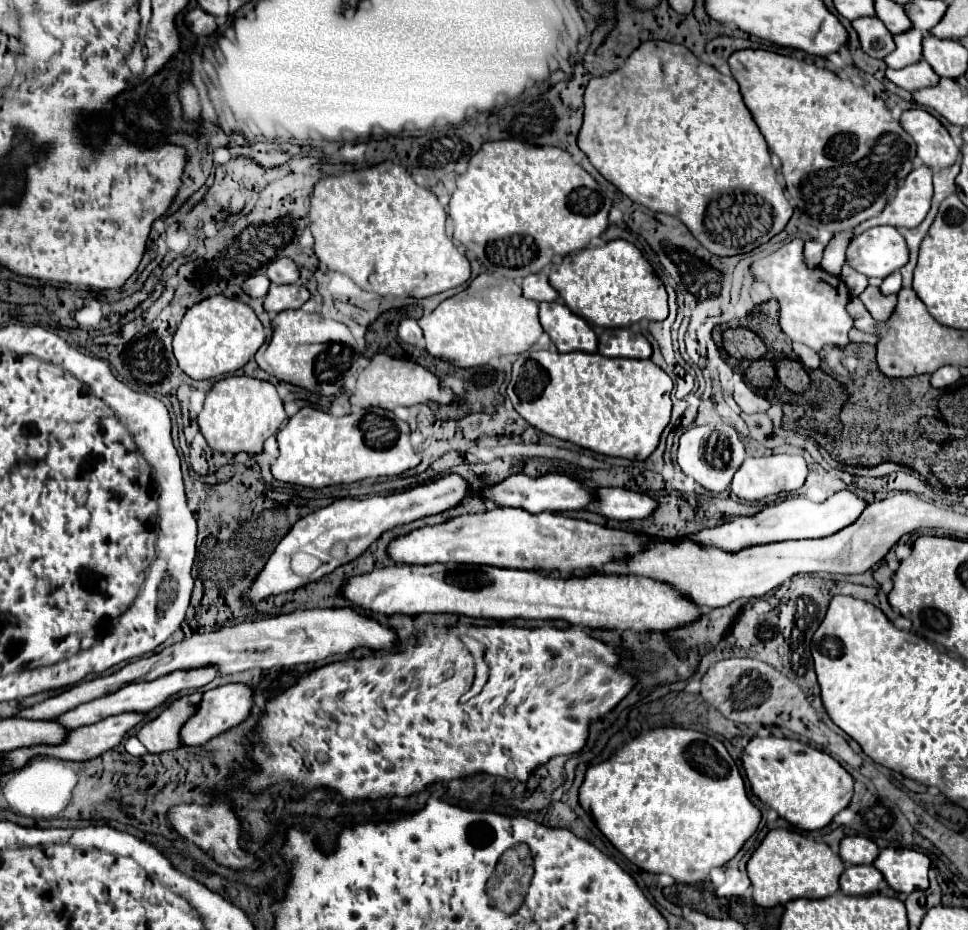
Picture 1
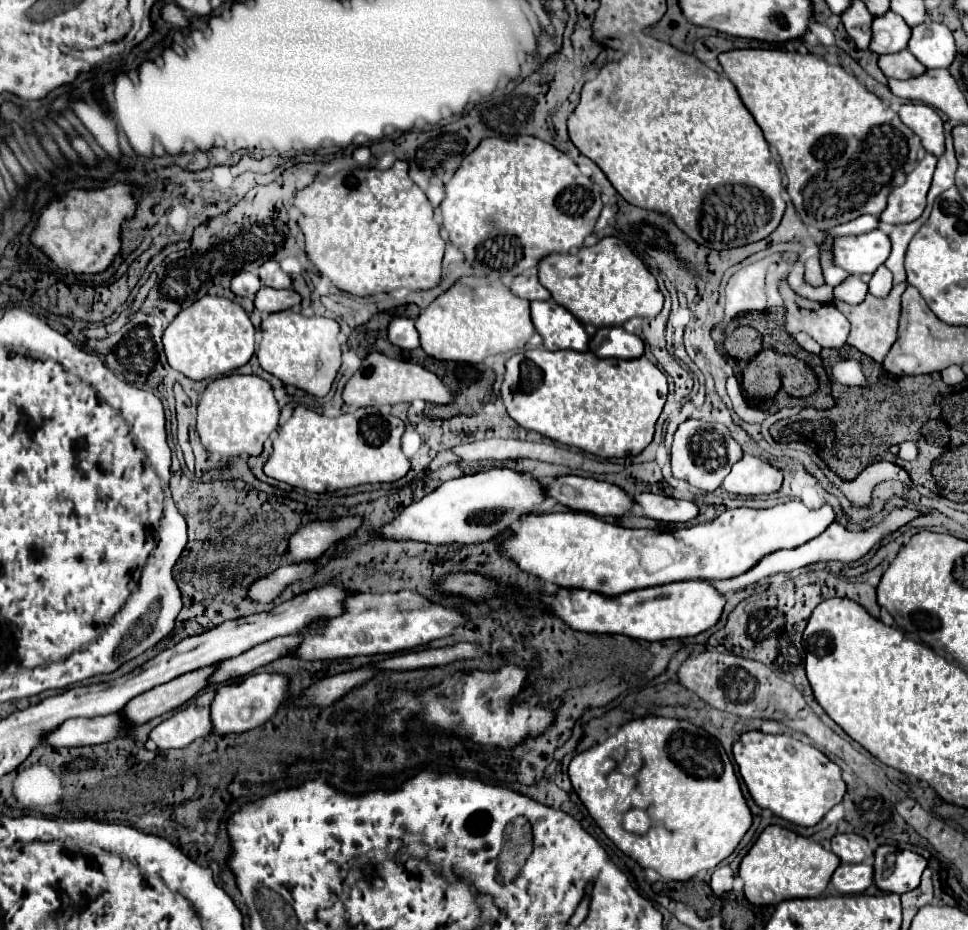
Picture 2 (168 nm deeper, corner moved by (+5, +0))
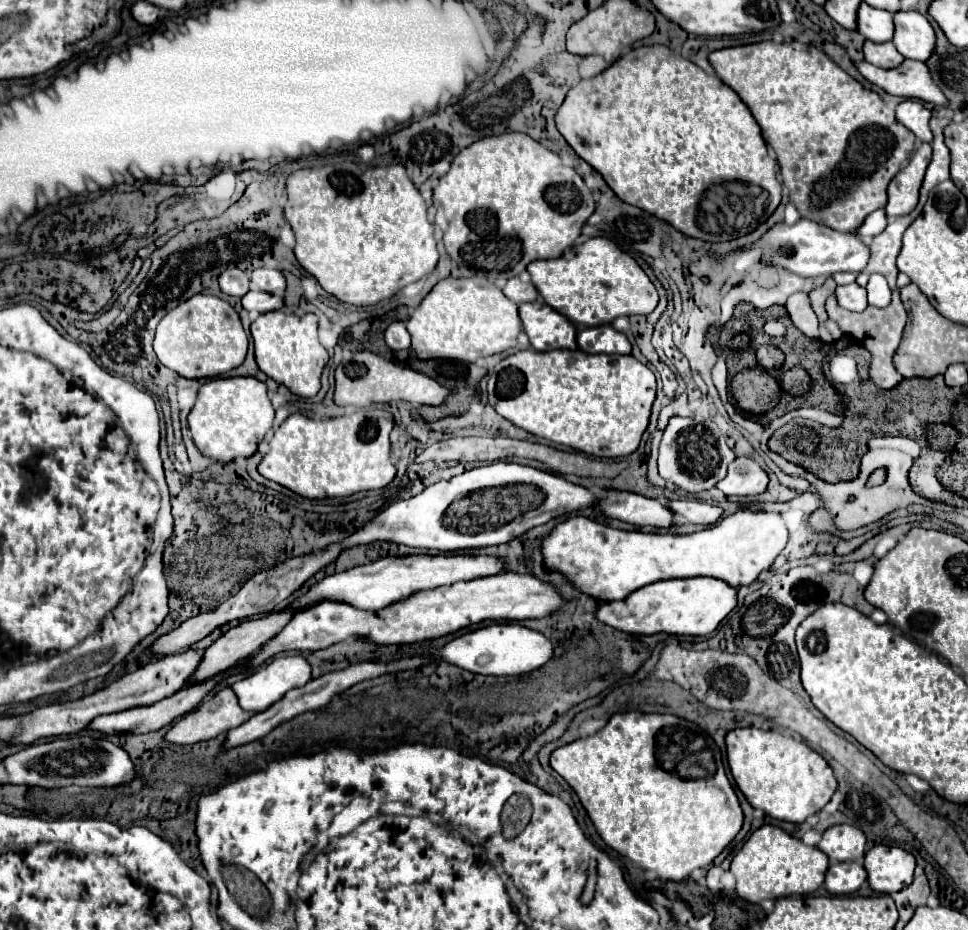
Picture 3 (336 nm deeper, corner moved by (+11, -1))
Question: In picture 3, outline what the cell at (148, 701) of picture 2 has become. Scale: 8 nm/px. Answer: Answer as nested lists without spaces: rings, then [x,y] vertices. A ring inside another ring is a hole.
[[[287,606],[279,612],[271,612],[267,616],[261,616],[261,618],[253,618],[253,620],[243,620],[239,626],[227,630],[217,642],[213,642],[207,650],[205,650],[205,656],[203,656],[203,664],[199,666],[199,670],[195,672],[195,676],[191,678],[191,684],[193,682],[203,682],[223,670],[229,670],[231,666],[235,666],[239,660],[251,656],[253,652],[257,652],[267,640],[271,640],[271,636],[275,636],[277,632],[281,632],[281,628],[285,628],[291,620],[291,616],[295,616],[295,608]]]

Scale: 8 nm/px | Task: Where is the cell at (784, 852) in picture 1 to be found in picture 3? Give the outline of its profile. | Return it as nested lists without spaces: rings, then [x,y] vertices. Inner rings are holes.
[[[769,824],[755,830],[731,860],[731,872],[737,880],[737,894],[747,902],[761,902],[765,898],[777,900],[791,894],[811,894],[823,884],[827,866],[829,860],[819,848],[805,846],[785,830]]]

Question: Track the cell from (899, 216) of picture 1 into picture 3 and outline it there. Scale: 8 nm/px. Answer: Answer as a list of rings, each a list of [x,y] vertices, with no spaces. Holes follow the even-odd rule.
[[[919,144],[909,164],[895,174],[895,178],[889,184],[889,202],[885,206],[889,218],[909,214],[917,206],[919,188],[929,162],[931,162],[931,146]]]

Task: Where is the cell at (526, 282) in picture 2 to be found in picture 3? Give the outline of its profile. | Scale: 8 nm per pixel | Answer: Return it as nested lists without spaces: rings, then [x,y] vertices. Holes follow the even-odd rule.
[[[519,276],[511,278],[511,280],[505,284],[503,292],[505,292],[505,296],[509,296],[509,298],[511,298],[513,302],[517,302],[517,304],[535,302],[537,296],[539,296],[537,290],[535,290],[535,286],[531,284],[531,280],[523,280],[523,278],[519,278]]]

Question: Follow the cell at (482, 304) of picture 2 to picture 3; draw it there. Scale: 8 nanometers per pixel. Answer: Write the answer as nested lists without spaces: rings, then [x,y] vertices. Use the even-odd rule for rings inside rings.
[[[443,278],[407,320],[407,330],[411,334],[411,348],[421,360],[451,358],[475,362],[479,356],[491,356],[515,348],[521,320],[517,304],[495,284],[483,284],[475,278]]]

